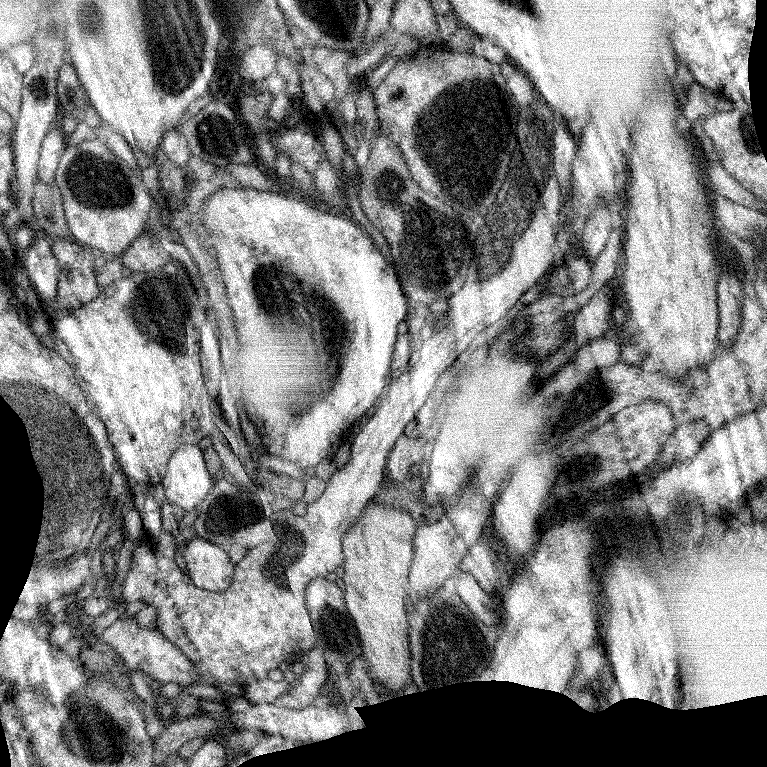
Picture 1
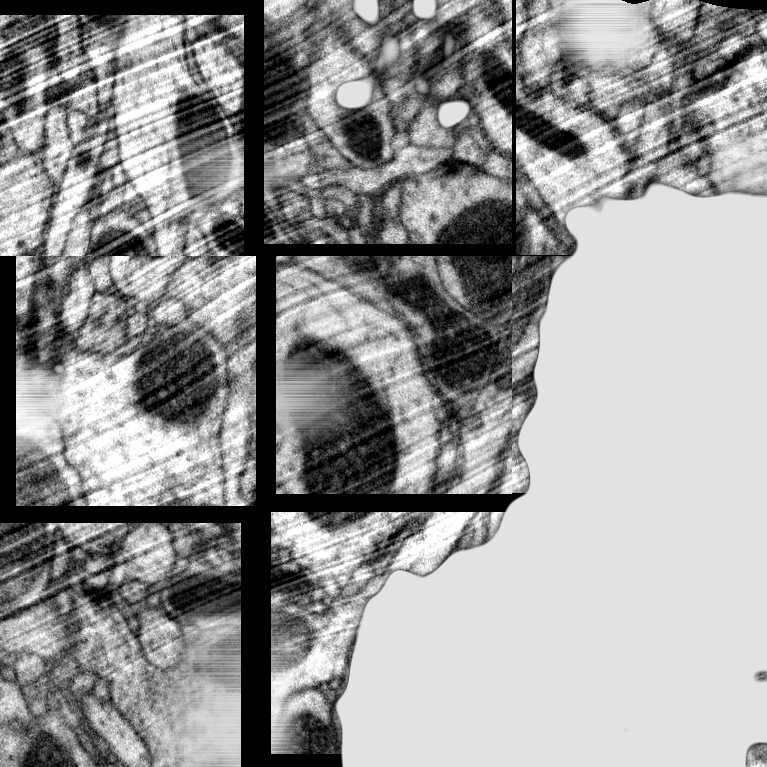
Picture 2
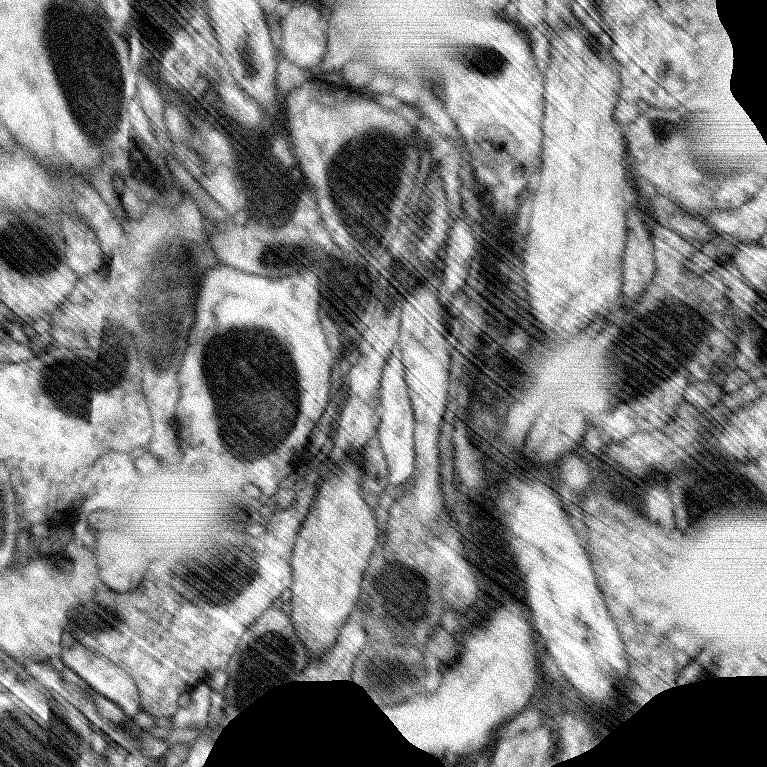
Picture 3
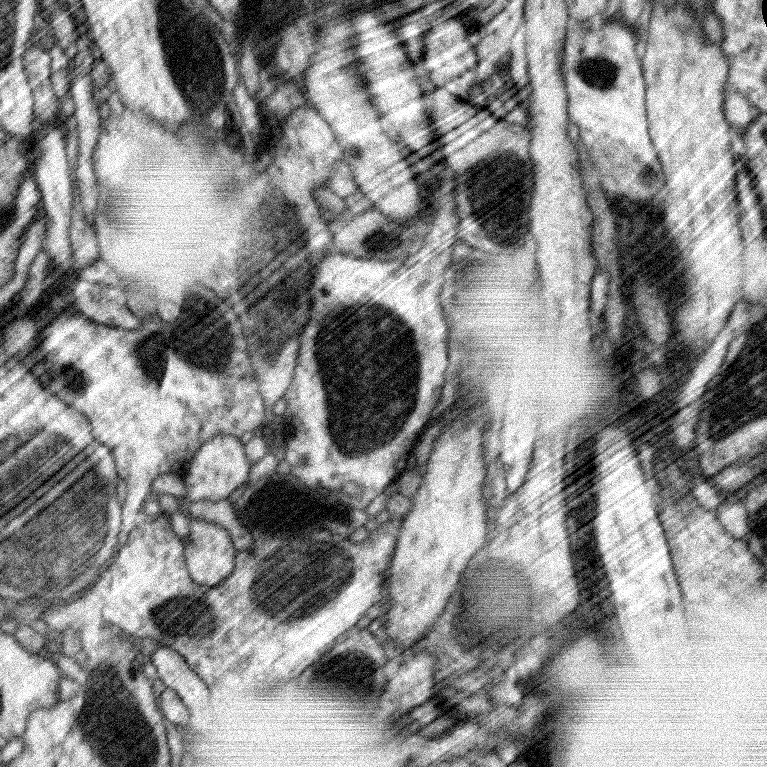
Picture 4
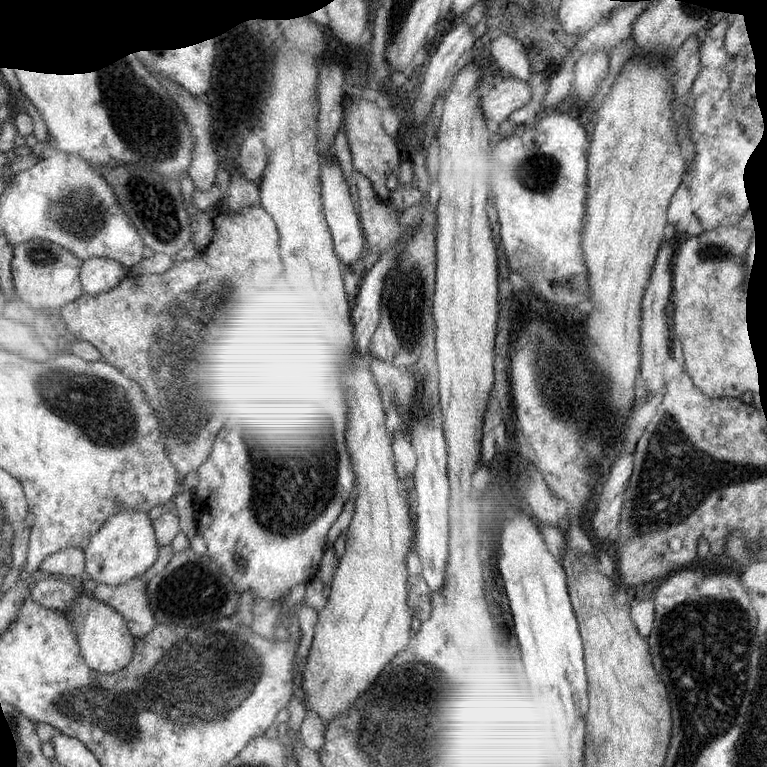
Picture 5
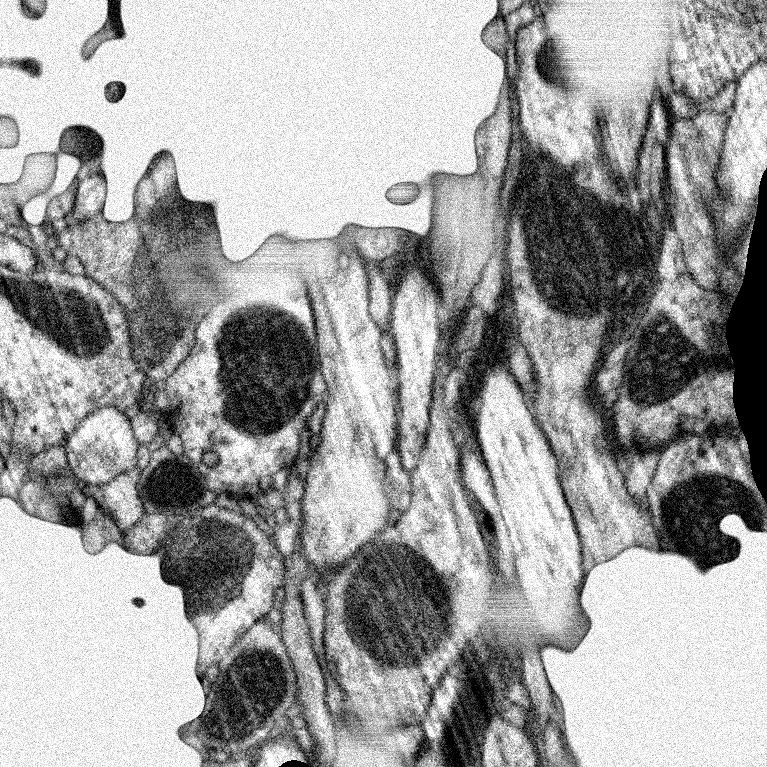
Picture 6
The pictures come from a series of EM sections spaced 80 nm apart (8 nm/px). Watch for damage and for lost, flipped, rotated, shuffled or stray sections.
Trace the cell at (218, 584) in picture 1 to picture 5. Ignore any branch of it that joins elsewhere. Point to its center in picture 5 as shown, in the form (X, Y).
(108, 645)

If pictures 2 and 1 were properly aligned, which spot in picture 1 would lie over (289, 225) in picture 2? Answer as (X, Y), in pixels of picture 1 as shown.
(260, 140)

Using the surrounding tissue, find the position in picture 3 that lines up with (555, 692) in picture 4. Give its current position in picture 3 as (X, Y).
(476, 694)

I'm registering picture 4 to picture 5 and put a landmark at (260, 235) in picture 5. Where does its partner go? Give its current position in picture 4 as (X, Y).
(307, 129)

